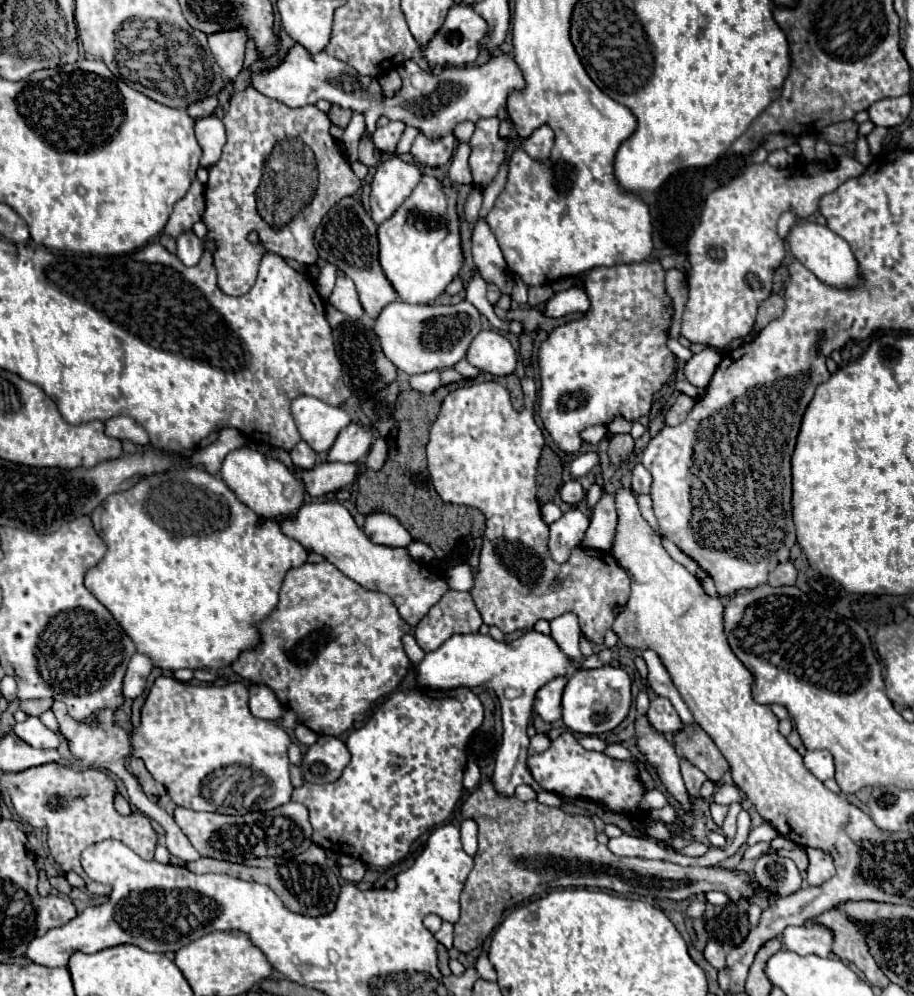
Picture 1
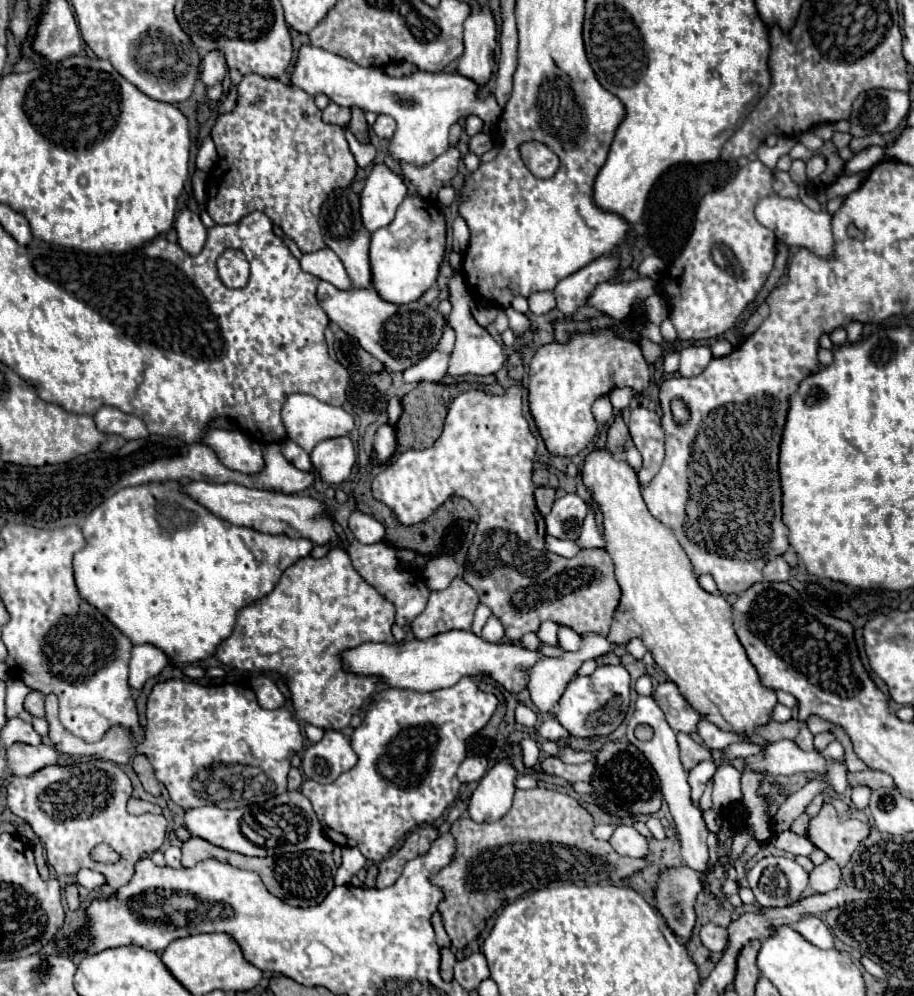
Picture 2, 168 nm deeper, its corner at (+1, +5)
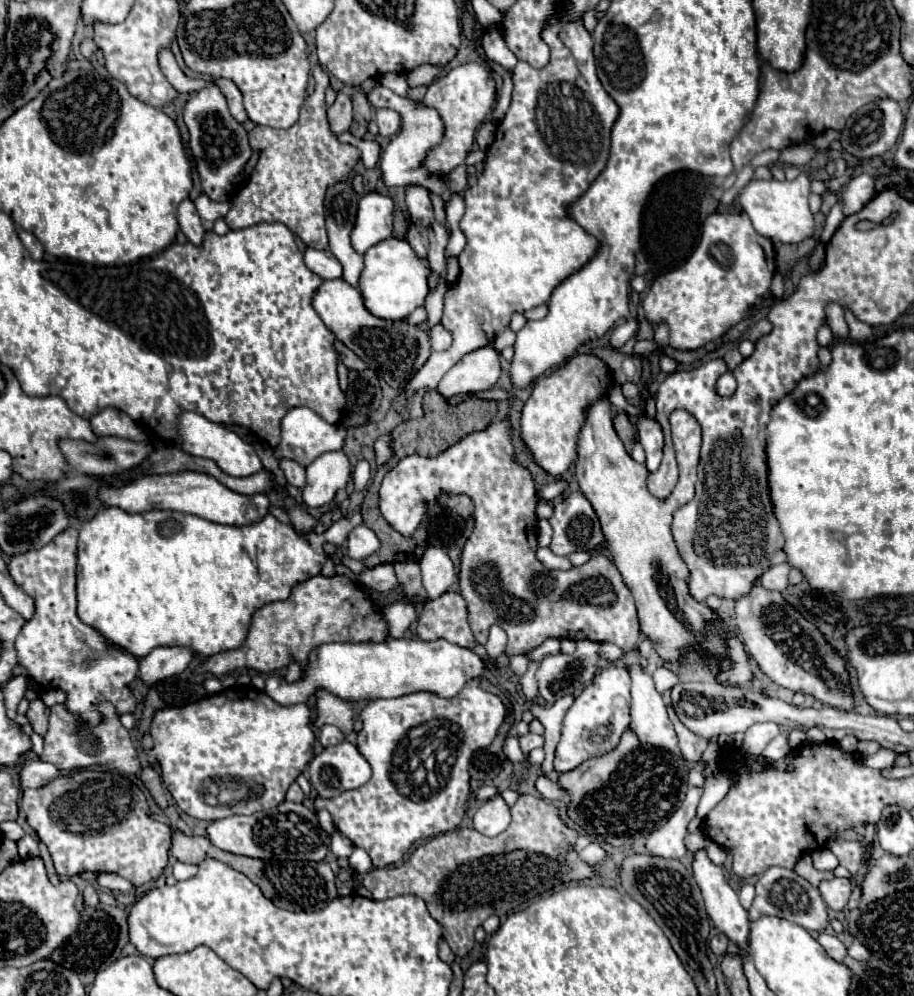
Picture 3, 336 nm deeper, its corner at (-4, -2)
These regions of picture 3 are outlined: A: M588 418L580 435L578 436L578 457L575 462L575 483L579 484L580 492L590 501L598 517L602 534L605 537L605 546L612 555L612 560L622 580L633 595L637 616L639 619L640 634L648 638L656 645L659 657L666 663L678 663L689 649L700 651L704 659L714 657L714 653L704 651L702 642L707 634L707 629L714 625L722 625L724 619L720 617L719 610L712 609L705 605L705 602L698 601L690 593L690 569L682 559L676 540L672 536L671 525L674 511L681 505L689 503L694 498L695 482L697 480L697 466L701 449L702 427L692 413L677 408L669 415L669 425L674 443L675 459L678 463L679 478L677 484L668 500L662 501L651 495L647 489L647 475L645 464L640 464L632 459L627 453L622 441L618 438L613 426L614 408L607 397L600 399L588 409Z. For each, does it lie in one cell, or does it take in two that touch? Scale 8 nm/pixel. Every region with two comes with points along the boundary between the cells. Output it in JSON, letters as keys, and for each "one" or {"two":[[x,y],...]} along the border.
{"A":"one"}

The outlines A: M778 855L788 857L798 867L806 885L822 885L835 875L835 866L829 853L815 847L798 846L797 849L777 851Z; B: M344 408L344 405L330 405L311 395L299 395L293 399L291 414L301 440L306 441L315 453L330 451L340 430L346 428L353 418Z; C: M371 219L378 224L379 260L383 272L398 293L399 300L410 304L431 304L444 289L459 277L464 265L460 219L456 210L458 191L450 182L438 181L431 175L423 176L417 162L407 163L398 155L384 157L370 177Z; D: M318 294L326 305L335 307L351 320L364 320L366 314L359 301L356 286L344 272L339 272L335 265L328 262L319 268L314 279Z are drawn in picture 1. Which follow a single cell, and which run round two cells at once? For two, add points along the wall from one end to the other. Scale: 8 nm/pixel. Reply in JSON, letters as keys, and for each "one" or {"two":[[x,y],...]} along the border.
{"A":{"two":[[805,848],[807,866],[804,878]]},"B":"one","C":{"two":[[423,176],[394,212],[378,224]]},"D":{"two":[[339,272],[334,286],[326,300]]}}

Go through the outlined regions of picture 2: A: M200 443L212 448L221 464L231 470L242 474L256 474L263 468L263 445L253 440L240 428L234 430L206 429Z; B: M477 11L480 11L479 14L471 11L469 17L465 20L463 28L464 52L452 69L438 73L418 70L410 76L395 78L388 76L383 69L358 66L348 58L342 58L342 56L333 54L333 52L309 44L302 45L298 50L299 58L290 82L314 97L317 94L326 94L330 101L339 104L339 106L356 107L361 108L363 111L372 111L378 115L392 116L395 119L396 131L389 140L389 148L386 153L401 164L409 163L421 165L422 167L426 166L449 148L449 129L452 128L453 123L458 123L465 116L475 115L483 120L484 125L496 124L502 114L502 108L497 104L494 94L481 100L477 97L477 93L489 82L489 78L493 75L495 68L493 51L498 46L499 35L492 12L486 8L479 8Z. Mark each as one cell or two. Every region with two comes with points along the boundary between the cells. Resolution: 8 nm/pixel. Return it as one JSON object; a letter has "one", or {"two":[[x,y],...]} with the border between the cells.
{"A":"one","B":{"two":[[451,69],[460,75],[468,77],[480,88]]}}

